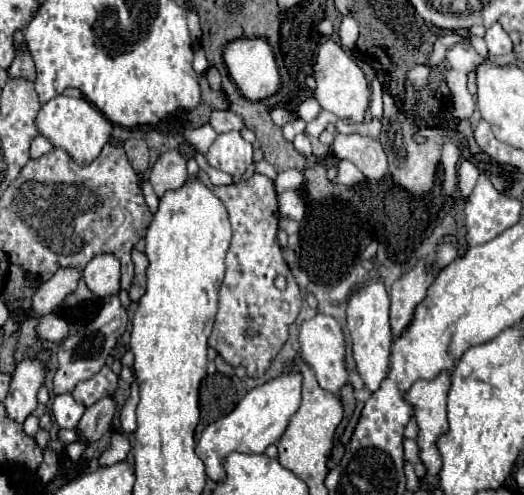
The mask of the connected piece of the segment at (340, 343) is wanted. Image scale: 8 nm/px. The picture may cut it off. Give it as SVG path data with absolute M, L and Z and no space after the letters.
M318 313L316 317L312 317L300 327L300 355L314 369L320 387L324 387L326 391L332 391L334 395L338 395L340 389L348 383L348 369L344 359L346 339L344 339L340 323L334 317Z

